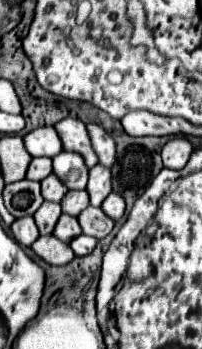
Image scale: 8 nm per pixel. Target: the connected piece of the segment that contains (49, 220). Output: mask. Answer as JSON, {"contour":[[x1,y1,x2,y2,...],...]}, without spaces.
{"contour":[[44,201,42,207,34,213,34,219,36,219,36,225,40,229,40,235,50,235,54,231,54,227,56,227,56,221,58,221,60,215,62,215,60,203]]}

